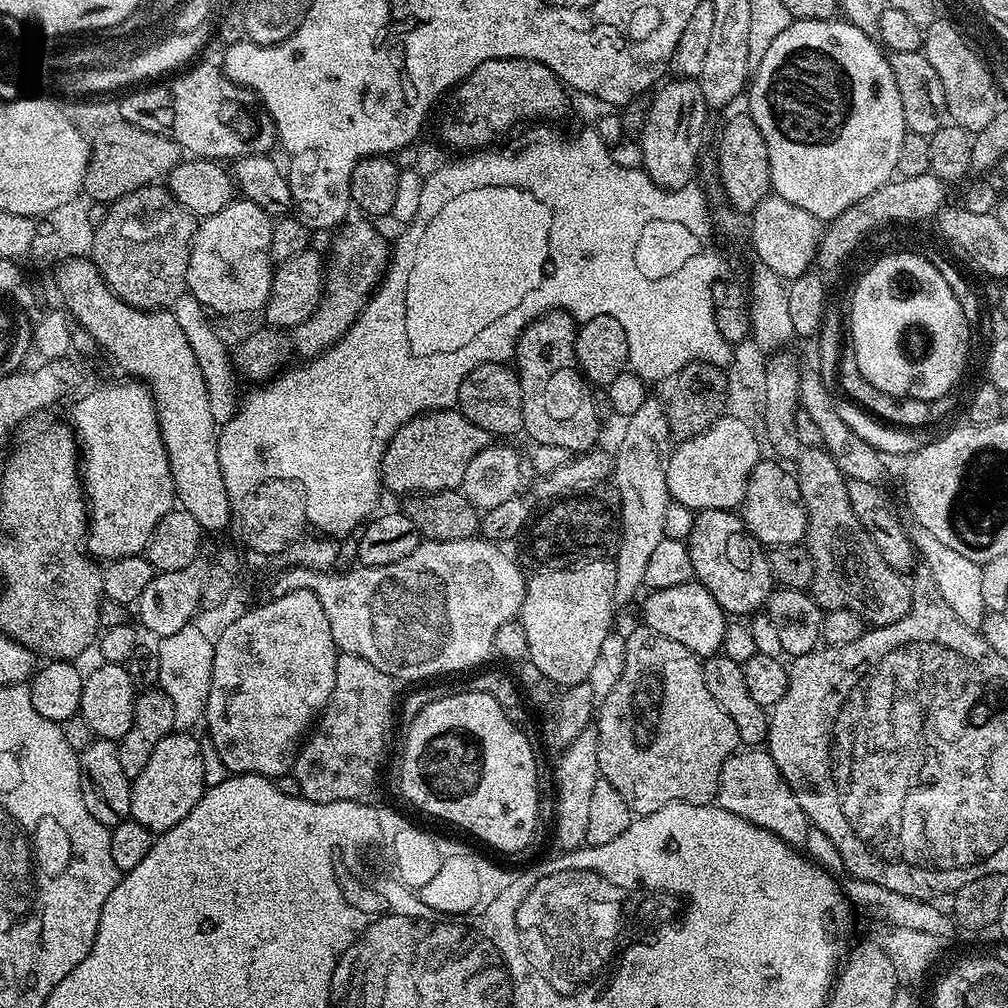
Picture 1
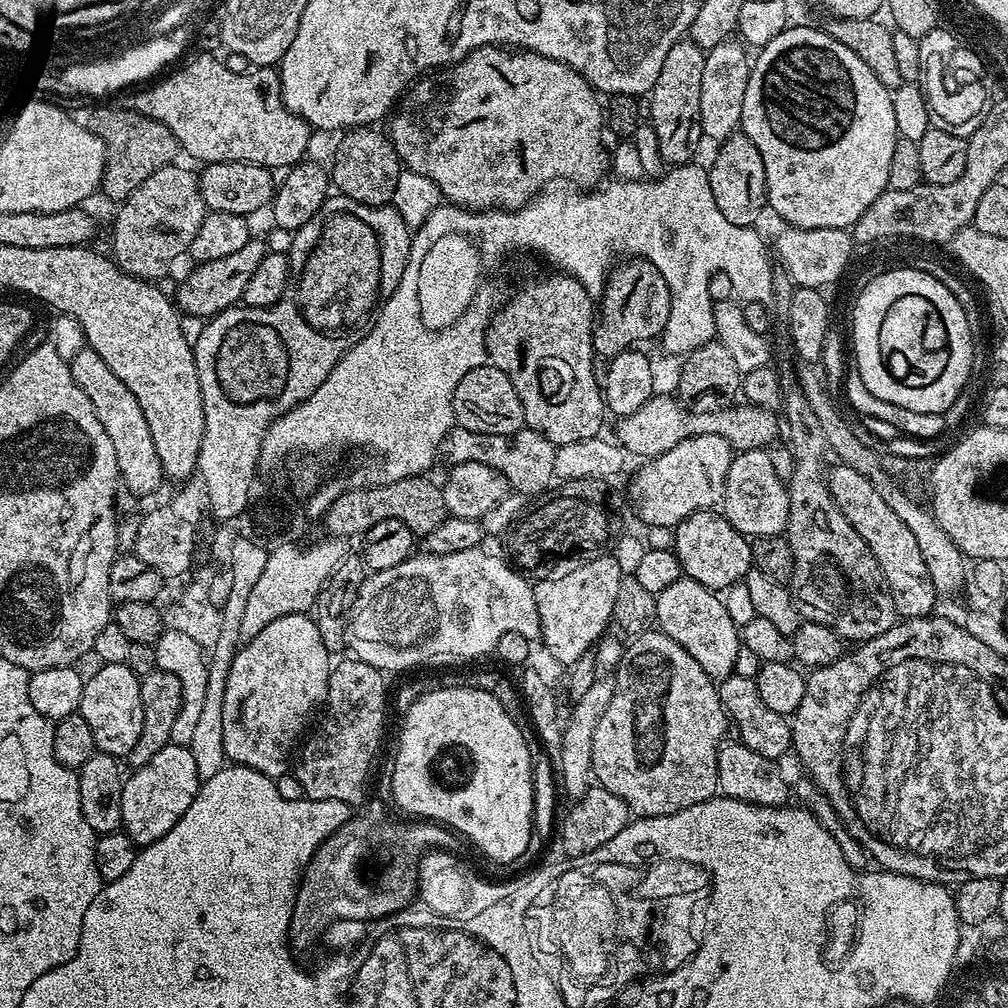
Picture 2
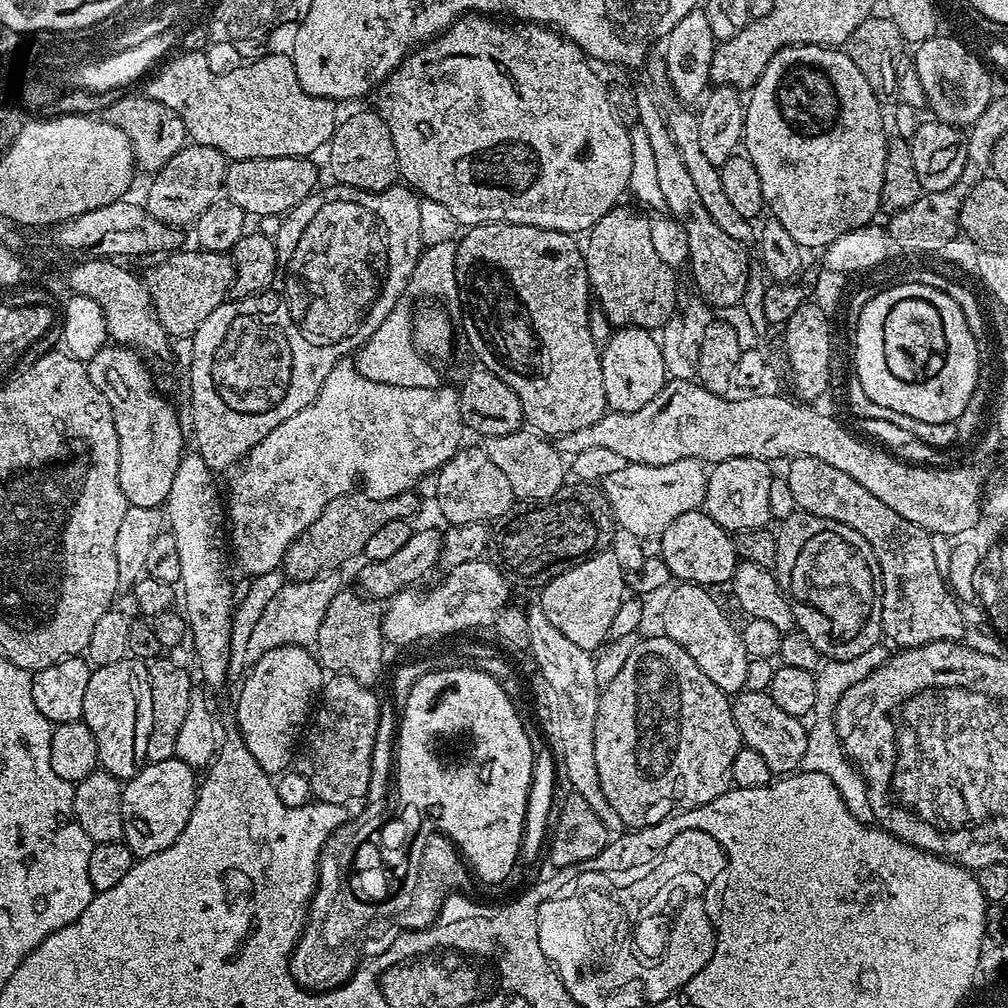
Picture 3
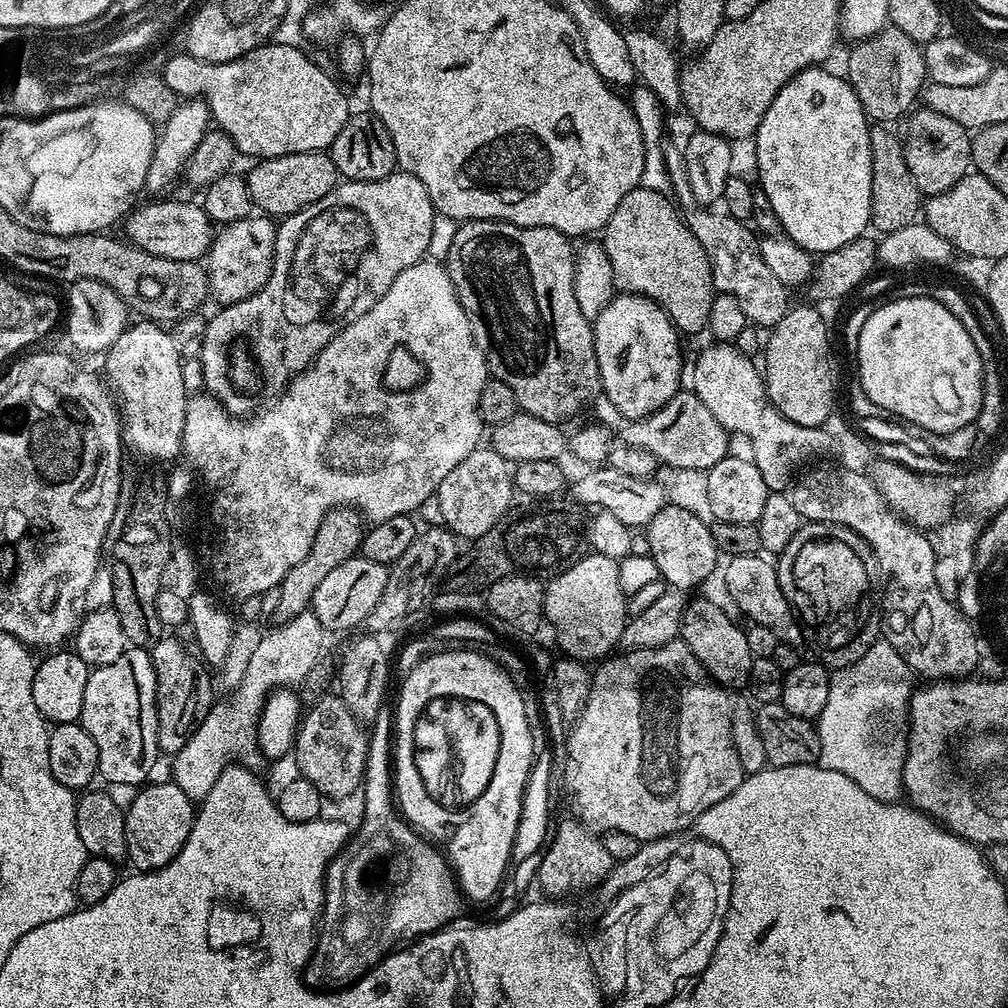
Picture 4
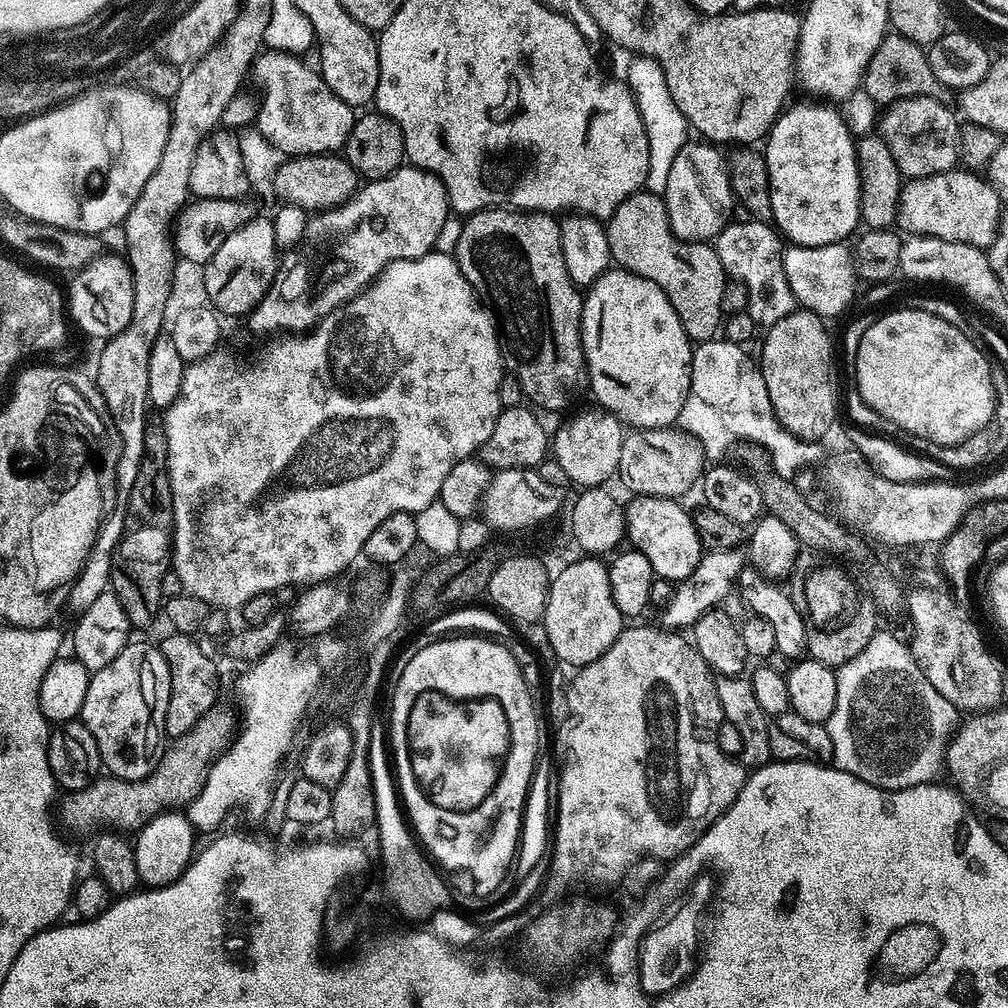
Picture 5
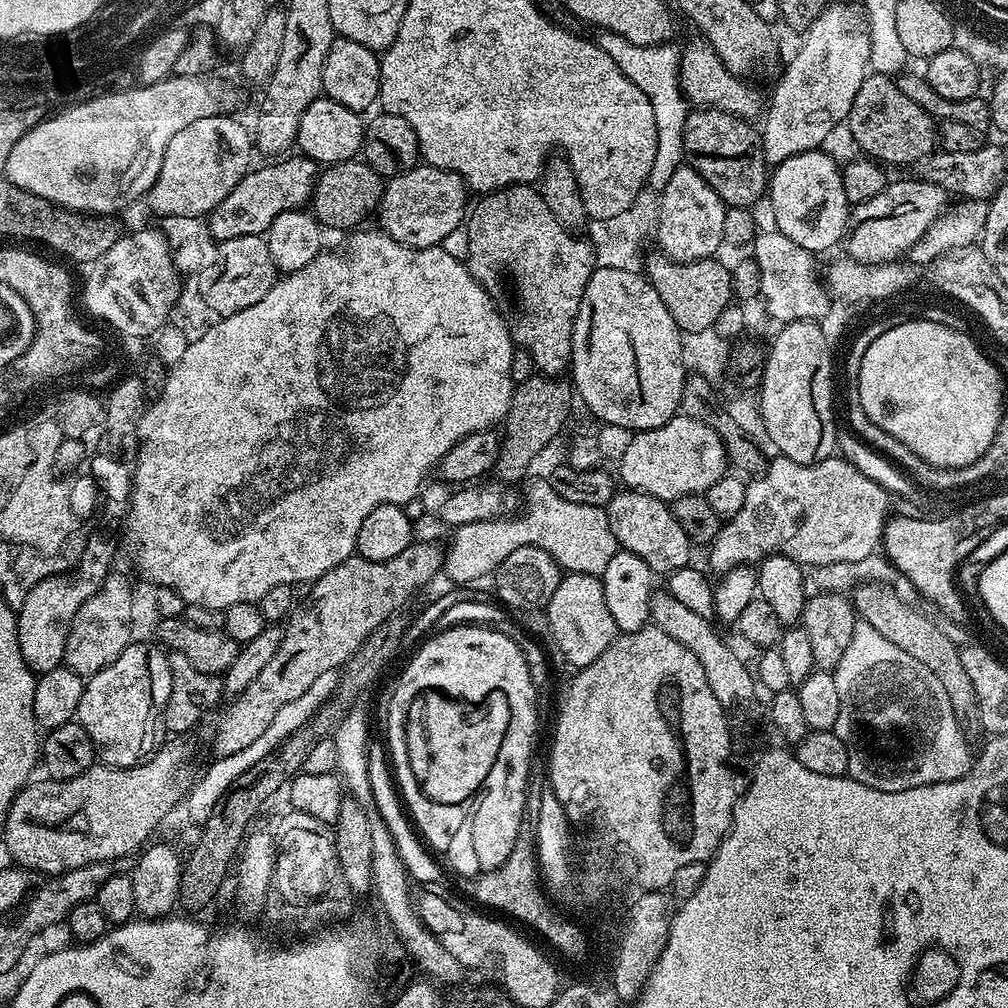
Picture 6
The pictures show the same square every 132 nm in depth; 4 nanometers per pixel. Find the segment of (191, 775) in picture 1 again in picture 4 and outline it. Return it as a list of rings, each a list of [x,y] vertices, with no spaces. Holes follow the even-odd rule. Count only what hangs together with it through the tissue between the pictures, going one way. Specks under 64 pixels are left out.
[[[171,782],[151,784],[137,791],[141,792],[133,798],[132,805],[127,805],[124,813],[127,859],[132,860],[133,869],[142,872],[154,872],[178,855],[190,834],[194,819],[194,802],[182,794],[179,786]]]

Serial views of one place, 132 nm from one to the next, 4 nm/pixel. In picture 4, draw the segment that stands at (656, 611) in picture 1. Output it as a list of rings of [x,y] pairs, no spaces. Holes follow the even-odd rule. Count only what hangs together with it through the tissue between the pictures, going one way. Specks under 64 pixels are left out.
[[[696,600],[684,609],[679,635],[684,645],[698,658],[708,675],[725,689],[743,689],[748,682],[748,671],[754,657],[750,654],[747,631],[739,628],[712,600]]]

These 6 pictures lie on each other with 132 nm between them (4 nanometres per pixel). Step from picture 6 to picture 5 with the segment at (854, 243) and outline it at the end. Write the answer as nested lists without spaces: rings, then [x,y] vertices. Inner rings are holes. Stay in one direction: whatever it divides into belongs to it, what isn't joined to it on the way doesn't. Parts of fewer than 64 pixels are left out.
[[[953,170],[908,180],[900,189],[896,224],[912,236],[933,236],[987,250],[992,247],[1001,215],[1000,199],[983,175],[972,170]]]

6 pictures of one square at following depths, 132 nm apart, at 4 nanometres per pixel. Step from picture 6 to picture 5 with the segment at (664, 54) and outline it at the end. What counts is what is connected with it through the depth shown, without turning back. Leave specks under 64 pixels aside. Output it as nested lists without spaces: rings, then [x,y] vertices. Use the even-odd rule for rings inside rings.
[[[636,56],[628,64],[626,83],[636,99],[638,114],[642,114],[642,126],[646,126],[646,138],[650,146],[650,170],[644,179],[647,191],[663,194],[666,190],[666,178],[670,178],[670,166],[678,158],[678,150],[689,143],[690,129],[688,119],[674,106],[670,98],[670,86],[666,86],[666,74],[662,66],[649,56]]]

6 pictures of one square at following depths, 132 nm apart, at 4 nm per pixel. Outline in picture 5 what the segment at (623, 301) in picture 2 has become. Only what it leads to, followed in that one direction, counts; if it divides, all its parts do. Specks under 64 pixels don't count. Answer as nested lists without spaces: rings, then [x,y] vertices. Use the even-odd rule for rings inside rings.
[[[641,190],[631,195],[630,198],[624,199],[619,204],[618,210],[608,218],[605,232],[613,263],[659,286],[669,299],[674,312],[678,314],[678,320],[689,340],[699,344],[713,339],[719,333],[724,316],[721,306],[723,287],[728,279],[727,272],[713,245],[705,241],[680,240],[673,234],[665,202],[659,193]]]

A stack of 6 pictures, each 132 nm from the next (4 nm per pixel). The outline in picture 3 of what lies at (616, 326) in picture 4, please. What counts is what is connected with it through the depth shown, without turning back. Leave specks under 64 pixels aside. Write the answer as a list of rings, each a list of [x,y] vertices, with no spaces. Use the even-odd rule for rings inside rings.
[[[617,327],[600,353],[600,361],[606,402],[613,412],[642,410],[642,406],[646,406],[646,402],[650,402],[666,382],[659,339],[646,328]]]

